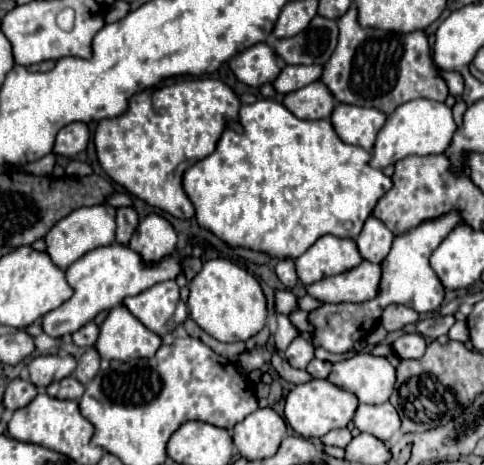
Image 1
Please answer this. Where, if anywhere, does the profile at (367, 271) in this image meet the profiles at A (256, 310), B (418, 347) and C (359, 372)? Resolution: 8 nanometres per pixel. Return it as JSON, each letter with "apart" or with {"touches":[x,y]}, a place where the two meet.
{"A":"apart","B":"apart","C":"apart"}

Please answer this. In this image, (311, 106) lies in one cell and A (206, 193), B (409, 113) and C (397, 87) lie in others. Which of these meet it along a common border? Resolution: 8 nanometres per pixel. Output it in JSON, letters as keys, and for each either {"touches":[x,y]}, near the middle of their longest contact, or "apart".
{"A":{"touches":[300,117]},"B":"apart","C":{"touches":[328,89]}}

